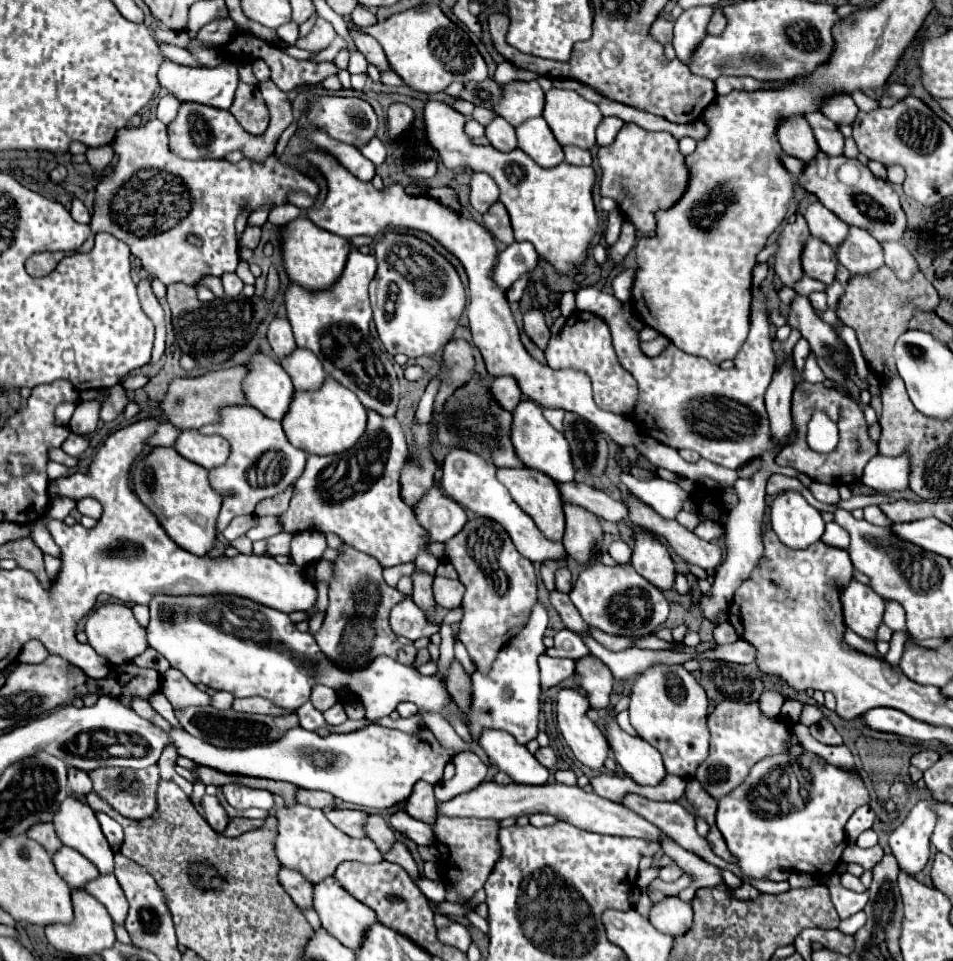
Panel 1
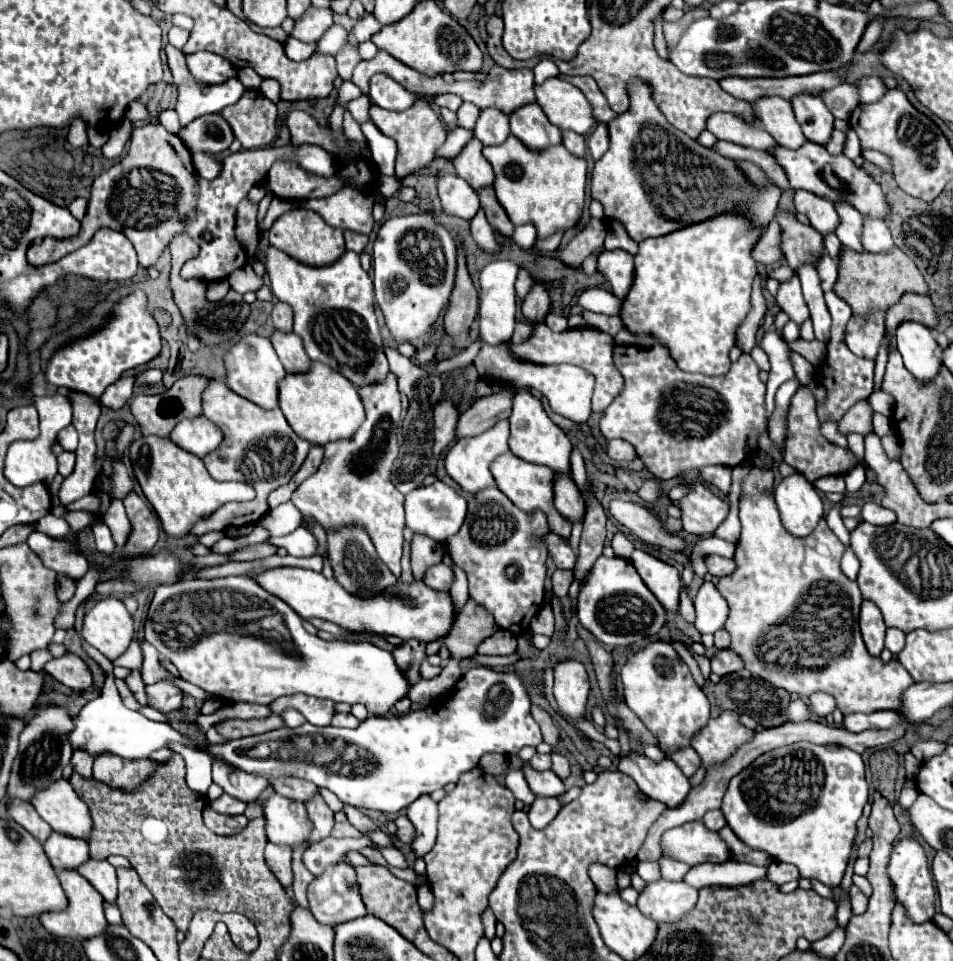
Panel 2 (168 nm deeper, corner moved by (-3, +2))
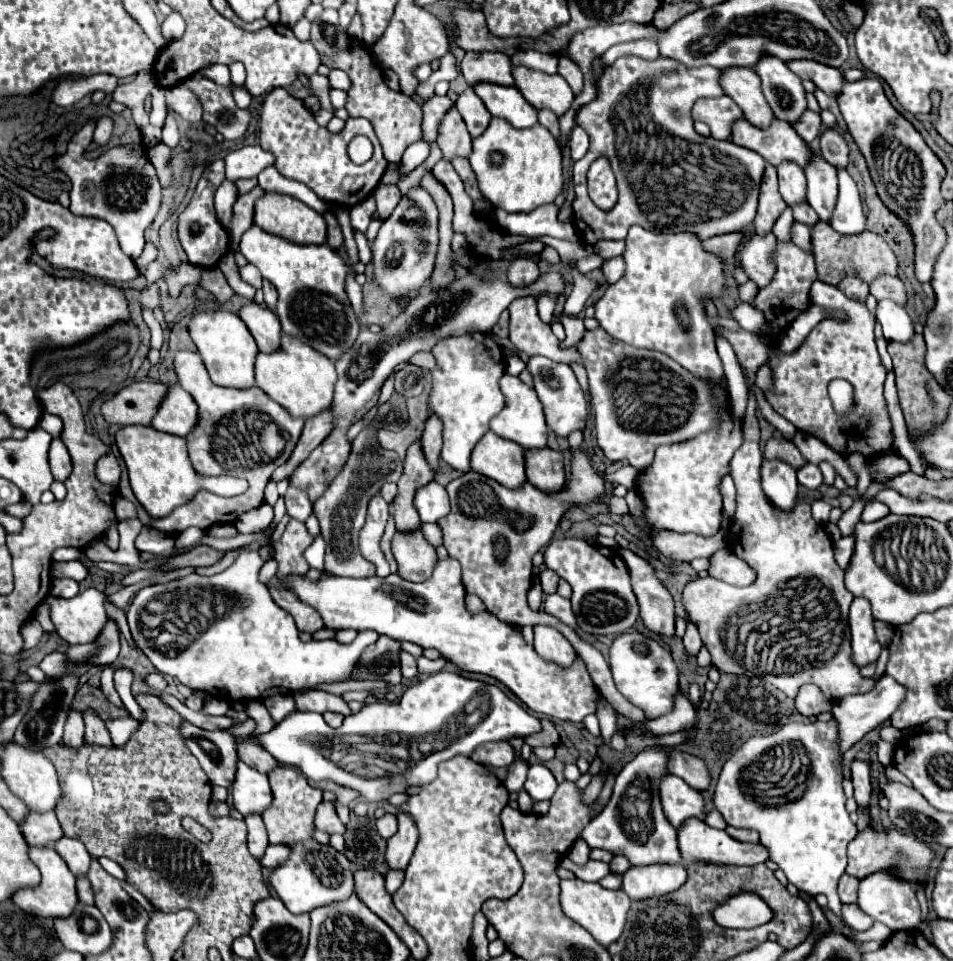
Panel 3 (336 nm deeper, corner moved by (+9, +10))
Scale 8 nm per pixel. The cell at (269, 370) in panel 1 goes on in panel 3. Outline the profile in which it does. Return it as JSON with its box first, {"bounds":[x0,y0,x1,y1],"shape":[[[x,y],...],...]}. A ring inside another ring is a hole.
{"bounds":[190,311,258,389],"shape":[[[204,311],[198,313],[190,325],[190,337],[194,339],[198,353],[208,369],[210,379],[220,387],[232,389],[250,389],[254,387],[254,363],[258,357],[258,345],[252,333],[246,329],[244,321],[230,311]]]}

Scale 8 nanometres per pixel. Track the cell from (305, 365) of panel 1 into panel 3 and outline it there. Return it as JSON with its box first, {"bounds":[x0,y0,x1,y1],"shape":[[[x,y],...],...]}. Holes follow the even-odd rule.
{"bounds":[238,303,282,353],"shape":[[[248,303],[240,309],[238,315],[250,329],[250,333],[256,339],[258,349],[262,353],[272,353],[272,351],[280,349],[282,327],[280,327],[280,321],[274,315],[274,311],[266,309],[264,305],[258,305],[258,303]]]}

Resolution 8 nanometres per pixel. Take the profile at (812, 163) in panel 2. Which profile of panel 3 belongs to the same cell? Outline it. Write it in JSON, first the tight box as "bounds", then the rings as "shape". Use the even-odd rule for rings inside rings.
{"bounds":[732,119,812,167],"shape":[[[742,119],[732,129],[732,141],[740,147],[756,151],[774,167],[784,161],[806,167],[812,159],[812,147],[802,141],[802,137],[794,131],[792,125],[786,125],[778,119],[774,121],[774,125],[770,125],[770,129],[758,129],[746,119]]]}

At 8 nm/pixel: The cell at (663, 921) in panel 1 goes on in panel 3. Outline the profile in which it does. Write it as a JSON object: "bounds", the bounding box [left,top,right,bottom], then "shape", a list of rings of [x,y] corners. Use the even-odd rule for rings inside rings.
{"bounds":[622,865,686,901],"shape":[[[644,865],[630,867],[624,873],[622,891],[632,901],[662,897],[680,889],[686,883],[686,867],[678,865]]]}

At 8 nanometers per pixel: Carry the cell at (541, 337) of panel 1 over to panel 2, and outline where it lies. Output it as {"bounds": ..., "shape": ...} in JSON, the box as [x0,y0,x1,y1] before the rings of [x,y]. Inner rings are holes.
{"bounds":[522,283,550,323],"shape":[[[534,283],[532,289],[528,291],[528,295],[522,301],[522,313],[530,323],[540,323],[546,319],[550,311],[550,297],[548,291],[544,289],[544,285]]]}

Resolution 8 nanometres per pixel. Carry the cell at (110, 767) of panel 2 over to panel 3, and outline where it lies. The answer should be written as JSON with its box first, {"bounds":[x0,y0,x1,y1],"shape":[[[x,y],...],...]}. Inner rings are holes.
{"bounds":[84,711,112,747],"shape":[[[84,711],[84,723],[86,723],[86,735],[84,741],[88,745],[102,745],[102,747],[112,747],[110,733],[106,729],[106,723],[92,711]]]}

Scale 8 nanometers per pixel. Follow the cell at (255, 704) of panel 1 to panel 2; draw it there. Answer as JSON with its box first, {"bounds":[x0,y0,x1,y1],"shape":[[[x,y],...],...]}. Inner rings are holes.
{"bounds":[272,695,334,725],"shape":[[[294,695],[294,697],[280,697],[272,705],[272,713],[282,713],[288,707],[298,709],[308,723],[312,725],[330,725],[334,717],[334,703],[330,699],[320,699],[320,697],[308,697],[308,695]]]}

